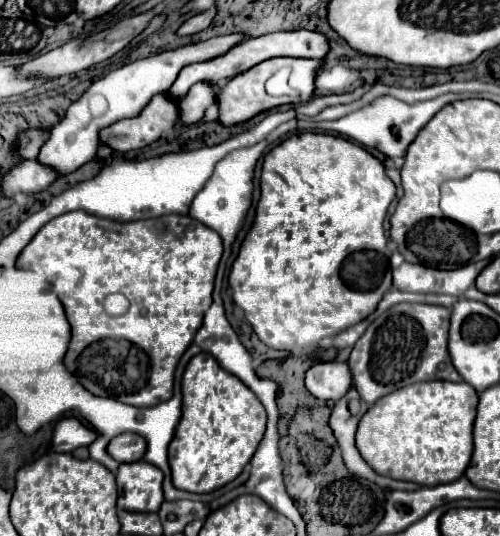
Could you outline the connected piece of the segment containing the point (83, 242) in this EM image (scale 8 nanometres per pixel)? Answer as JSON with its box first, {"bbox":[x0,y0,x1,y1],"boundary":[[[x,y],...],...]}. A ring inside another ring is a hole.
{"bbox":[17,211,223,407],"boundary":[[[71,211],[71,213],[65,213],[61,217],[51,219],[45,227],[41,227],[41,231],[21,251],[21,255],[17,259],[17,269],[39,265],[45,273],[49,273],[51,283],[57,289],[57,295],[63,303],[67,321],[71,325],[71,341],[69,341],[67,353],[63,357],[63,363],[65,363],[67,371],[89,393],[93,393],[97,397],[109,397],[109,399],[115,399],[115,401],[121,401],[121,403],[127,403],[127,405],[135,405],[135,407],[153,407],[157,403],[167,401],[173,395],[175,367],[177,367],[181,355],[185,353],[185,349],[191,345],[191,341],[197,333],[197,327],[201,327],[201,319],[205,317],[205,311],[211,307],[213,281],[215,281],[215,271],[217,271],[217,263],[221,259],[221,253],[223,253],[221,237],[213,229],[209,229],[207,225],[195,221],[189,215],[163,215],[163,217],[153,217],[153,219],[119,223],[119,221],[113,221],[113,219],[103,219],[103,217],[89,215],[85,211]]]}

